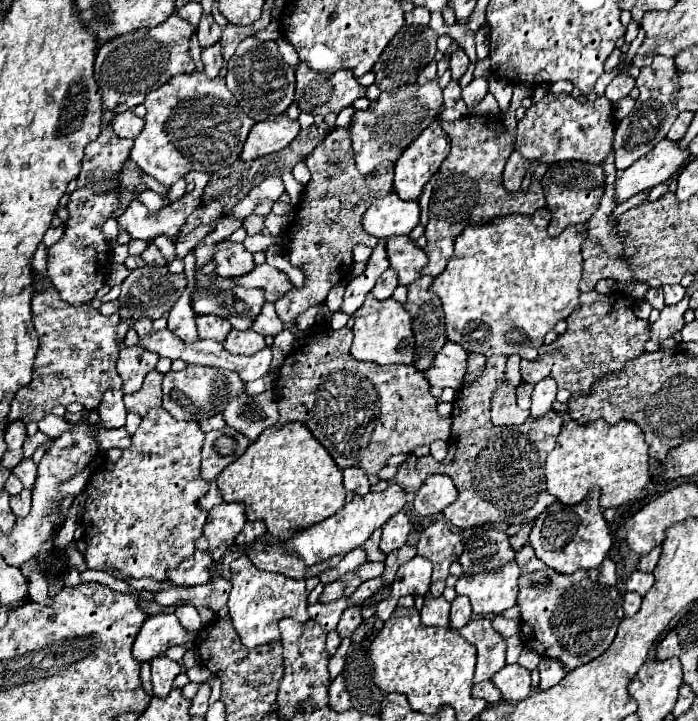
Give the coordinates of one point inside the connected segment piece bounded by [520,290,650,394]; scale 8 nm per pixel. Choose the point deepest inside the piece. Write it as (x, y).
(603, 333)

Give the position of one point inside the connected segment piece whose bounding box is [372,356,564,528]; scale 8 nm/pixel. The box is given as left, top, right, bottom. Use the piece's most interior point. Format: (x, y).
(499, 470)

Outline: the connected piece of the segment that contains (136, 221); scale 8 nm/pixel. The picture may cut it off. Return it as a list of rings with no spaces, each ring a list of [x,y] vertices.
[[[191,171],[183,177],[187,183],[196,183],[196,188],[194,188],[190,194],[184,194],[180,200],[176,200],[176,202],[164,206],[158,214],[150,214],[146,206],[142,206],[138,200],[132,200],[132,202],[128,204],[128,208],[116,216],[118,228],[120,228],[120,230],[126,230],[126,232],[130,234],[130,238],[138,238],[138,240],[150,240],[150,238],[154,238],[154,236],[166,236],[166,238],[176,236],[178,230],[180,230],[180,226],[182,226],[182,224],[186,222],[186,218],[192,214],[192,210],[200,204],[204,187],[211,178],[208,173],[198,171]]]

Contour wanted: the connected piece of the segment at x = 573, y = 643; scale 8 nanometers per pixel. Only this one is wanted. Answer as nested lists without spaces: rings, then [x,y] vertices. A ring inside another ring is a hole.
[[[528,544],[516,550],[516,562],[522,570],[518,606],[522,612],[520,628],[524,644],[540,656],[562,660],[568,670],[604,654],[624,618],[622,596],[618,600],[618,590],[614,586],[602,588],[590,578],[586,584],[588,574],[584,570],[578,570],[570,576],[558,574],[540,562]]]

